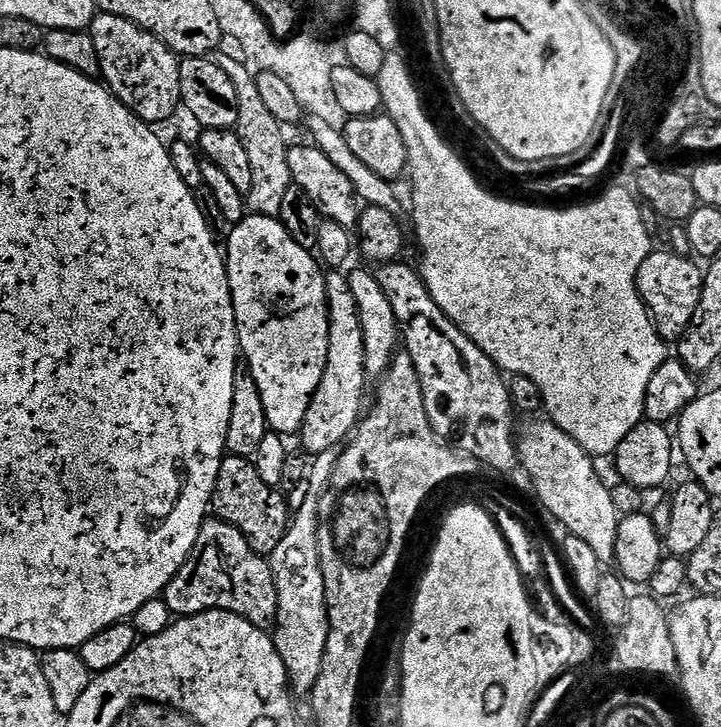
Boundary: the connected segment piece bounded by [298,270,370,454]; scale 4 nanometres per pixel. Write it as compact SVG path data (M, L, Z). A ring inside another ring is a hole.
M332 270L324 277L330 322L326 370L322 370L322 382L318 382L318 390L314 390L314 398L310 398L306 418L298 433L298 439L311 454L339 449L353 435L362 419L360 407L364 404L364 387L370 383L360 321L361 301L352 293L352 284L344 274L343 271Z

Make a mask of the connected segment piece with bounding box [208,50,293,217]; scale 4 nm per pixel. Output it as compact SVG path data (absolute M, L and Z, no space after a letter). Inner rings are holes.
M220 50L209 53L208 57L214 65L221 67L229 75L230 82L237 91L238 122L234 130L239 134L242 146L249 155L252 174L251 190L246 194L247 209L255 215L279 217L286 192L293 185L287 158L289 147L284 140L283 127L264 105L255 75L253 71L250 72L250 66L245 61L232 58Z

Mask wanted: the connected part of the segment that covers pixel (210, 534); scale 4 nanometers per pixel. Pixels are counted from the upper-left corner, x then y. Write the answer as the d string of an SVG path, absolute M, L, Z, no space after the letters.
M219 518L205 519L186 562L164 587L163 600L176 618L226 610L265 630L275 625L278 614L278 590L271 563L252 549L250 542L233 524L225 524Z

